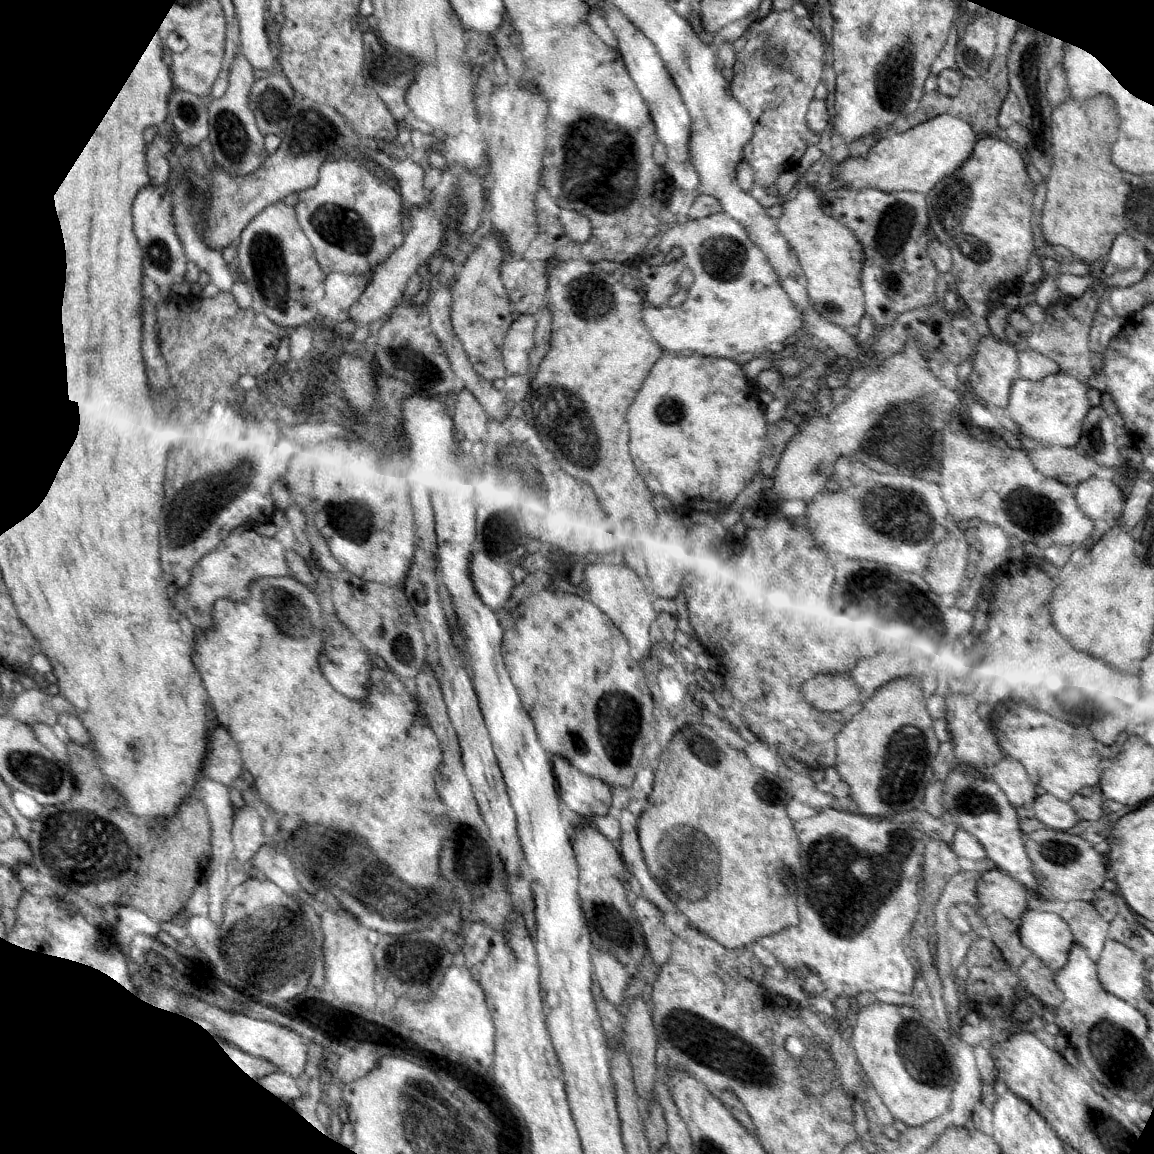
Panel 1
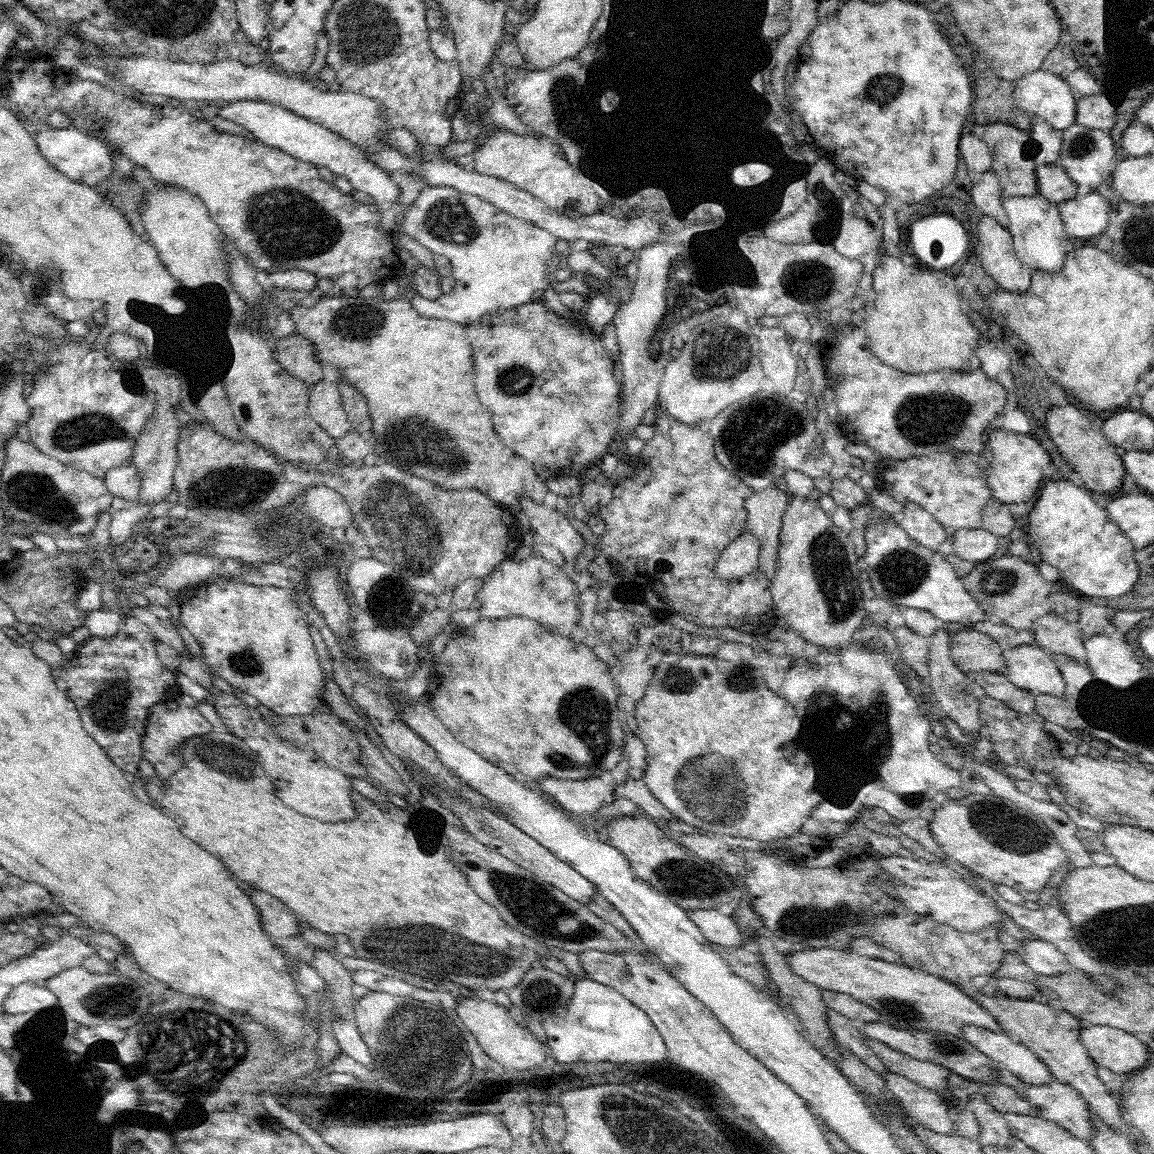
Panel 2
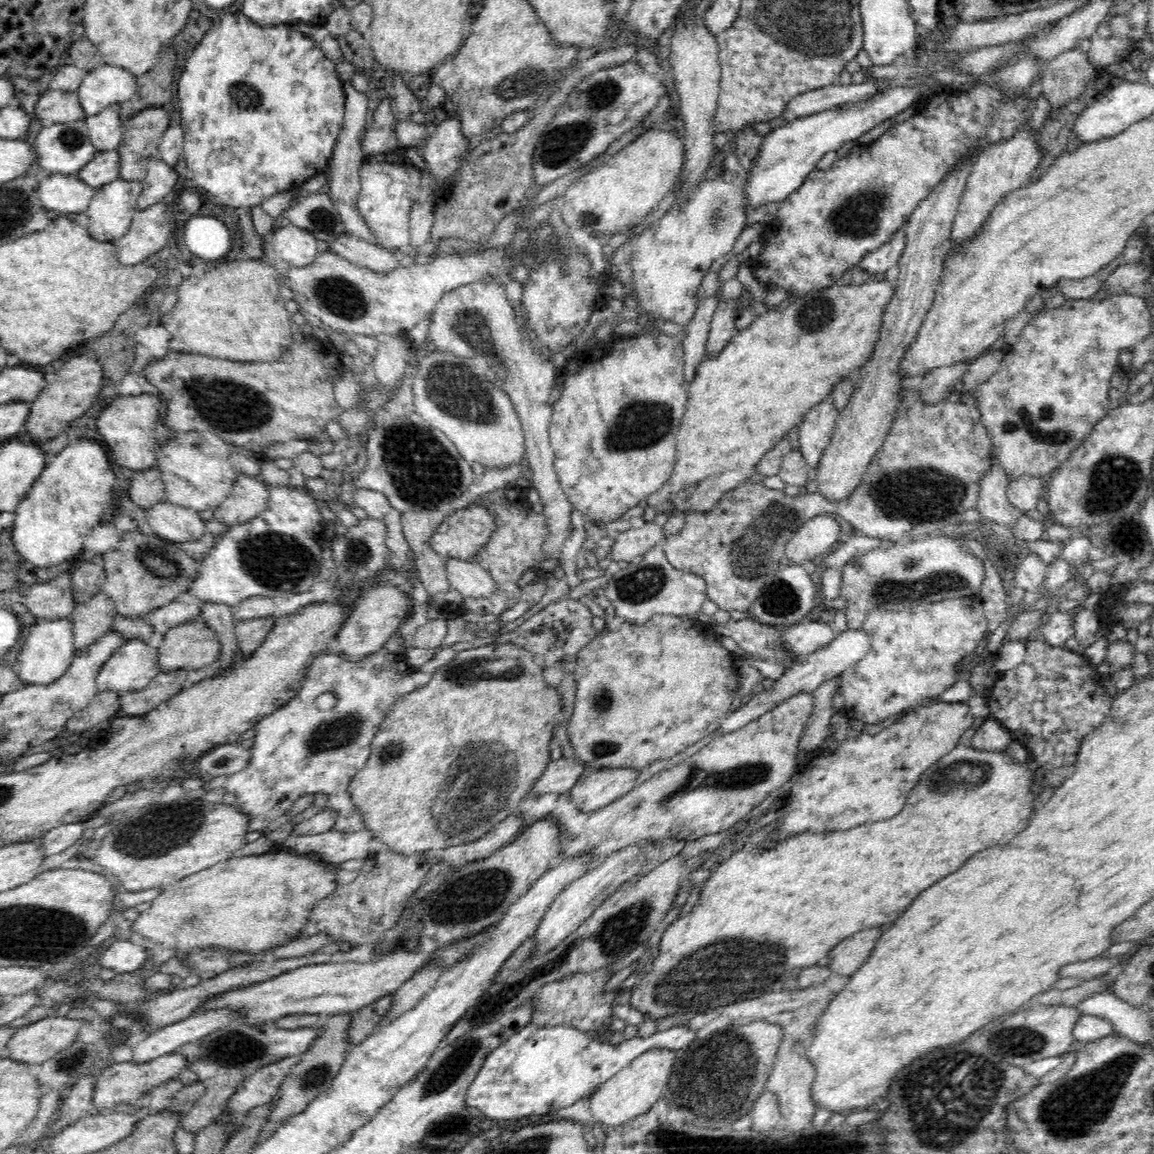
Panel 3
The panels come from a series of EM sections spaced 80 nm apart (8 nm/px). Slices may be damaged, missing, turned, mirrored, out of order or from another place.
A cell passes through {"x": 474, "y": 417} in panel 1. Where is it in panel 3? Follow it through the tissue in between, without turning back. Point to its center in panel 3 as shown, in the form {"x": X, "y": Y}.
{"x": 817, "y": 535}

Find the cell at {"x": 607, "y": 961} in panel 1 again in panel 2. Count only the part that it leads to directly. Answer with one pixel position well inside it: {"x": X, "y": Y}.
{"x": 718, "y": 928}

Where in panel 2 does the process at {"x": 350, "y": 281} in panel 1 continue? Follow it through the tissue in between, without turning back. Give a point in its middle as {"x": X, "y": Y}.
{"x": 124, "y": 482}

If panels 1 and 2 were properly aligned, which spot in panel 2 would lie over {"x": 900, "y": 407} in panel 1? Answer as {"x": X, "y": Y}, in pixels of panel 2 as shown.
{"x": 675, "y": 254}

